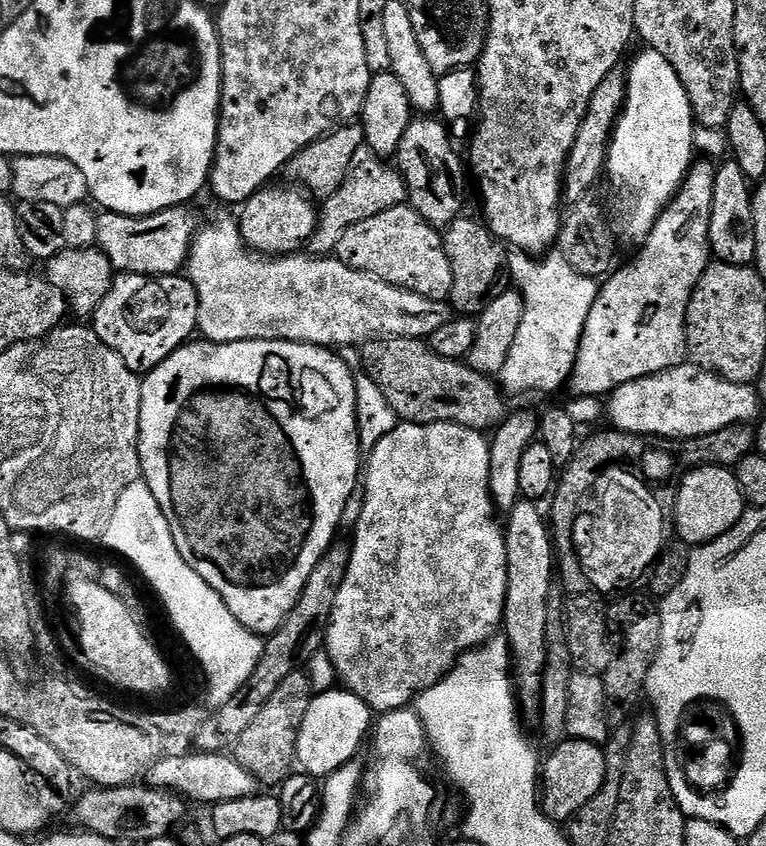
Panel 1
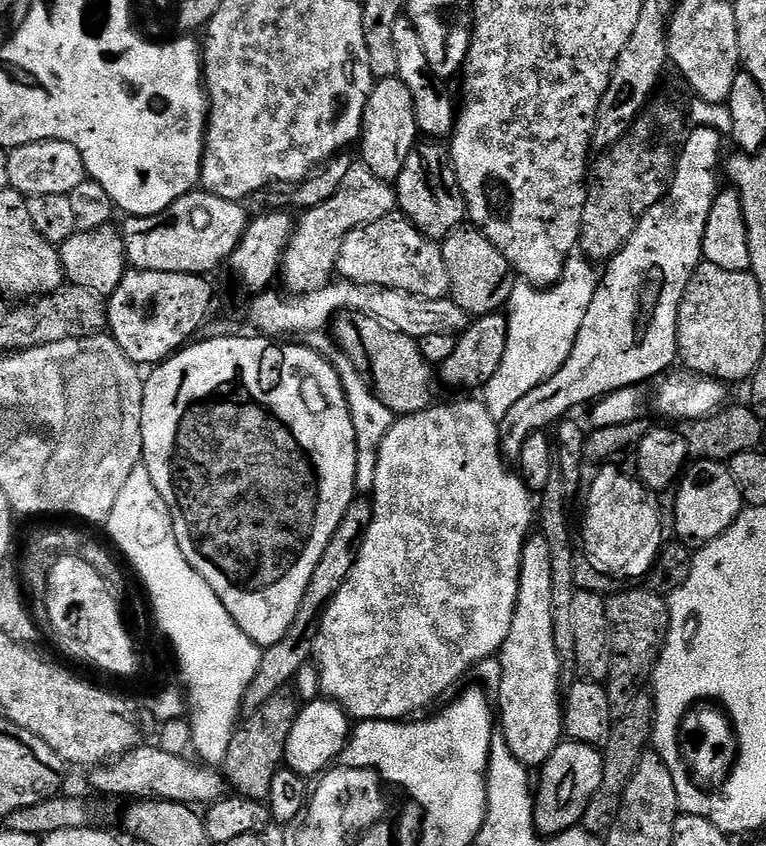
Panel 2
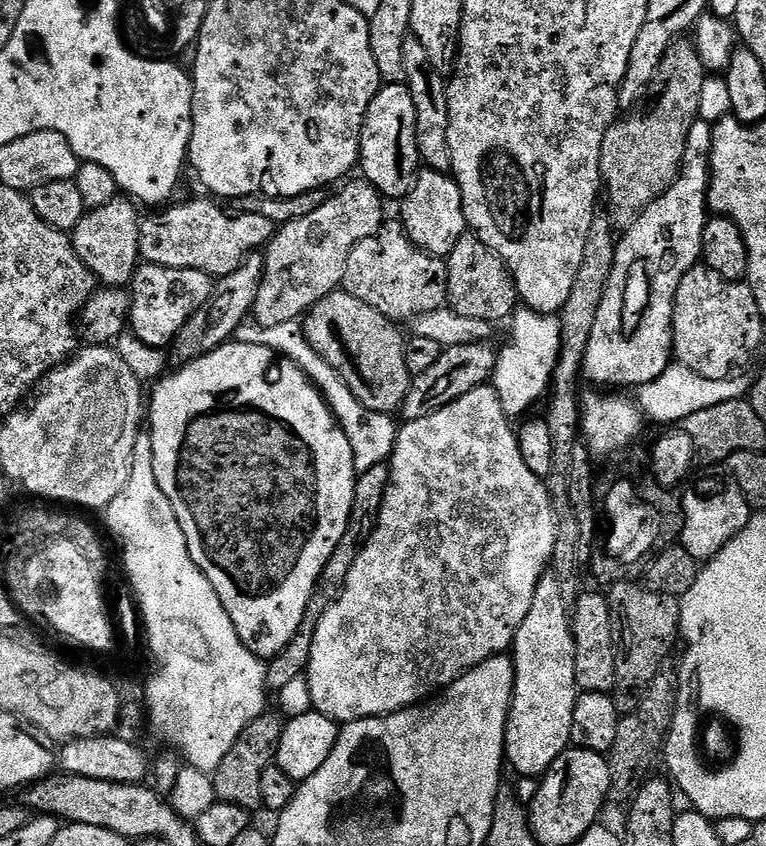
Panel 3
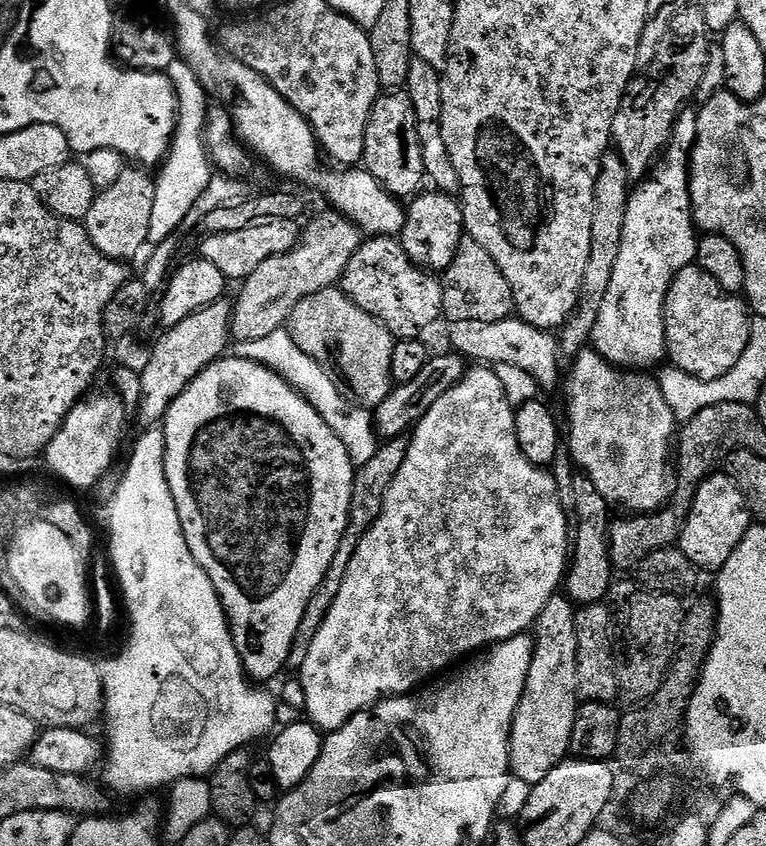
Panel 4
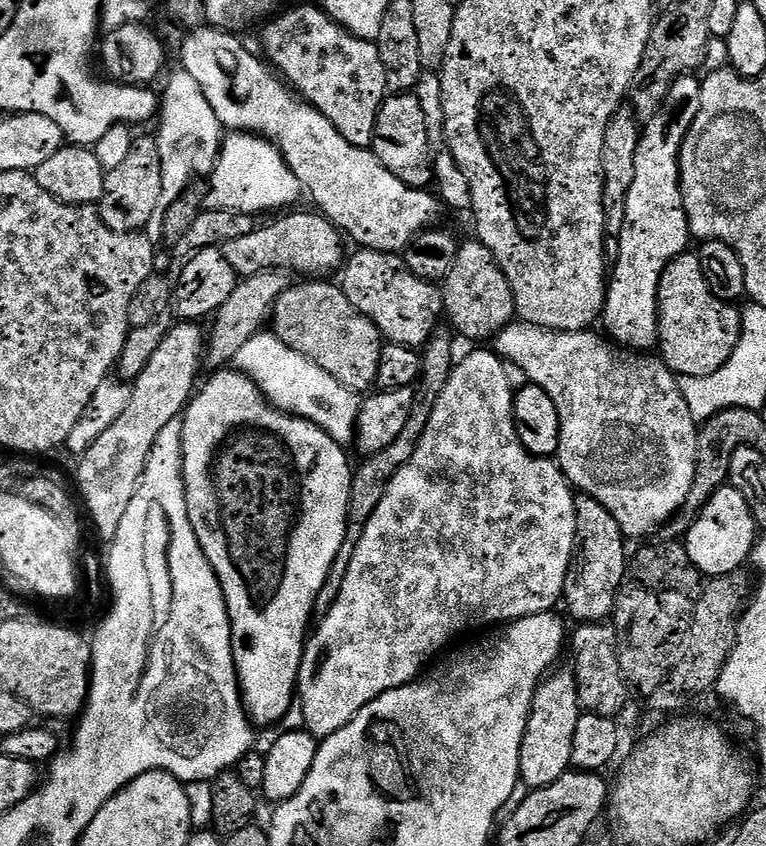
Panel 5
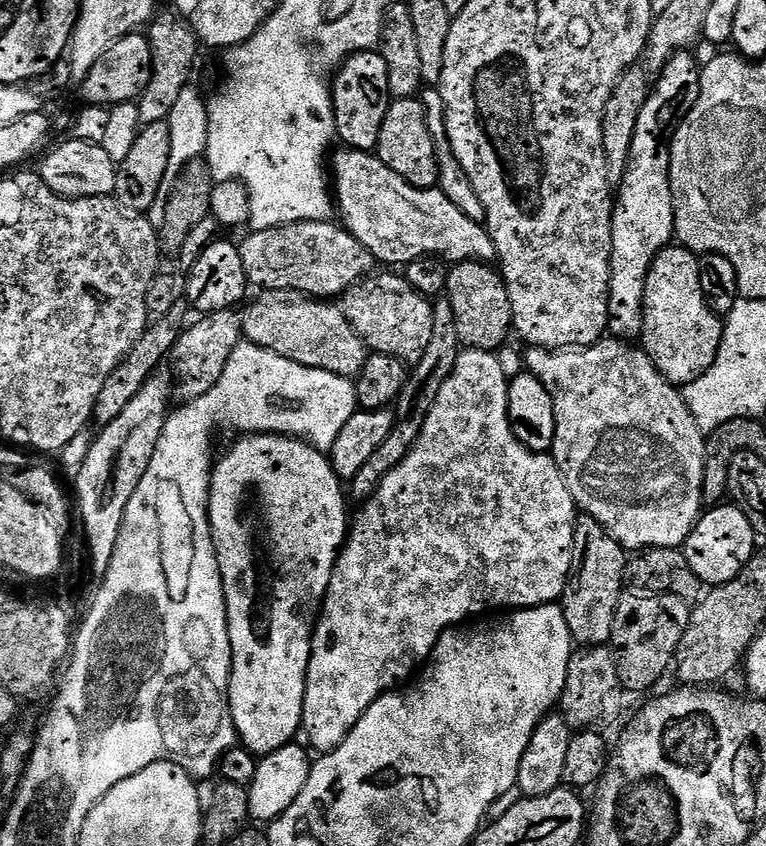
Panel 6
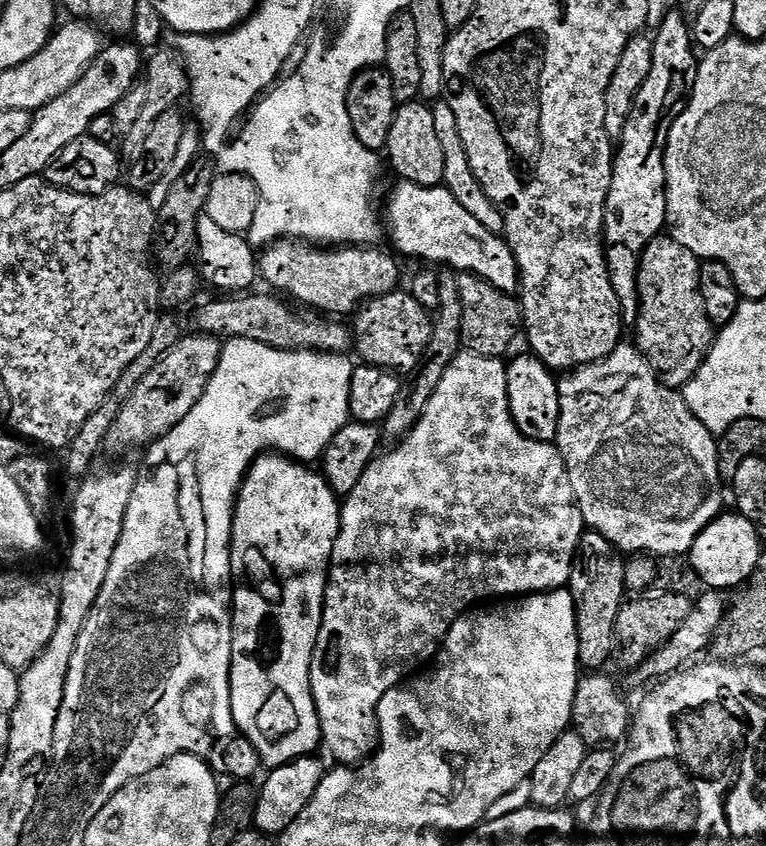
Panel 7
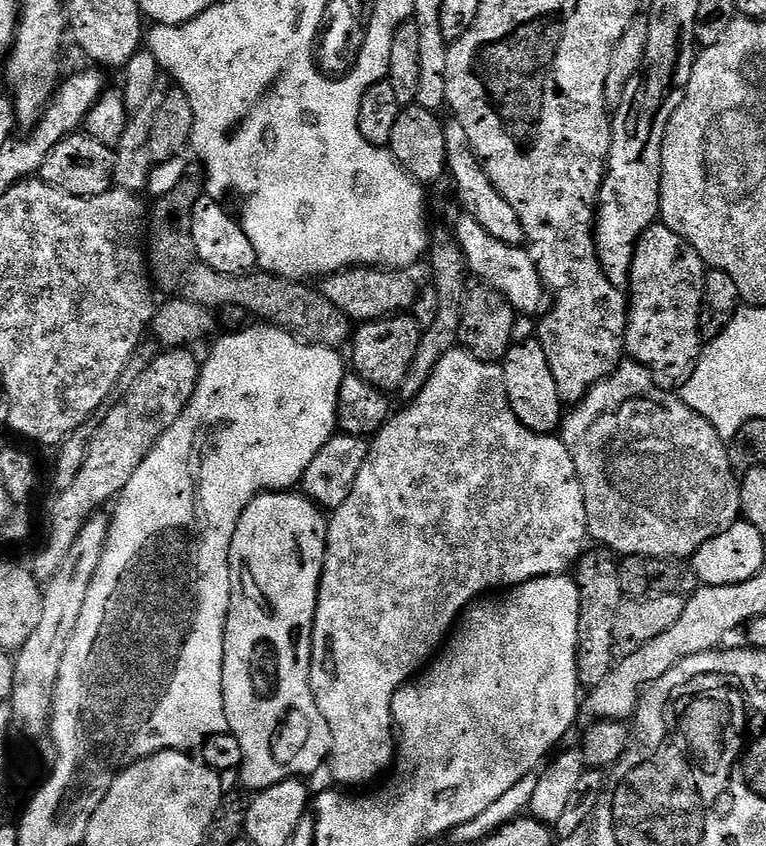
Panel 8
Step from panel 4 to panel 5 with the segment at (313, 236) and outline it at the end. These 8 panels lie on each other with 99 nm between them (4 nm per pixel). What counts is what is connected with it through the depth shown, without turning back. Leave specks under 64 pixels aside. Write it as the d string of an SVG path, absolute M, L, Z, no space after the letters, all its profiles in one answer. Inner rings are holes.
M263 272L262 274L254 274L253 276L245 276L237 283L234 294L230 294L228 301L219 308L216 315L211 317L210 325L206 332L206 364L212 370L224 370L235 361L238 350L242 350L242 346L246 346L246 342L250 342L250 338L254 338L269 323L272 309L276 307L278 298L282 293L290 287L290 280L283 272Z

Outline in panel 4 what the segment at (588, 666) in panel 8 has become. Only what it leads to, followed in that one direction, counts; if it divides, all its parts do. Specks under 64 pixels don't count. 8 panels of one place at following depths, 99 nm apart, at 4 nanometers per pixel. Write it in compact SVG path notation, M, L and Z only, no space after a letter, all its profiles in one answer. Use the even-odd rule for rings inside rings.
M583 474L574 476L574 539L570 544L570 563L566 573L566 595L573 605L601 603L611 593L614 567L609 544L610 505L598 494L594 482Z

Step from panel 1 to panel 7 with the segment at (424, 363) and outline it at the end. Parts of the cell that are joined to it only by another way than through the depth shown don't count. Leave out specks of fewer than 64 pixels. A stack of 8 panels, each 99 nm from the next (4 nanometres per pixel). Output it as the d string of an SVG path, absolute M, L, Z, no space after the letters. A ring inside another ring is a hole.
M232 294L227 298L220 298L224 300L212 300L209 304L204 304L200 309L196 312L196 317L193 318L192 324L197 333L206 335L206 336L214 336L217 338L227 338L228 340L249 340L250 342L262 342L266 346L270 346L271 348L281 348L282 350L290 350L291 352L335 352L337 354L344 354L349 351L350 348L350 332L343 328L341 321L336 318L329 318L324 314L317 314L312 310L297 310L291 303L285 302L279 295L276 294L268 294L272 296L252 296L253 294Z

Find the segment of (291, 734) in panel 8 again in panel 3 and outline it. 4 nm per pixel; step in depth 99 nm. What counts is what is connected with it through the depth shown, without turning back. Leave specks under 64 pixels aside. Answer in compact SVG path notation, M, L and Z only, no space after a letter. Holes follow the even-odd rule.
M229 342L175 370L177 372L169 371L155 385L157 388L150 392L150 403L146 408L146 424L152 427L150 435L154 450L154 478L158 478L158 486L162 486L162 494L166 494L178 518L178 526L182 526L190 558L200 567L202 574L206 574L210 586L214 586L214 594L218 594L226 614L230 614L230 622L234 622L238 638L242 638L246 650L267 662L286 650L290 638L298 634L298 626L302 626L310 594L316 592L316 583L320 580L326 562L330 562L330 554L334 554L338 542L342 542L342 534L346 534L358 475L354 450L350 450L350 438L346 438L340 429L340 421L312 379L294 361L266 346Z

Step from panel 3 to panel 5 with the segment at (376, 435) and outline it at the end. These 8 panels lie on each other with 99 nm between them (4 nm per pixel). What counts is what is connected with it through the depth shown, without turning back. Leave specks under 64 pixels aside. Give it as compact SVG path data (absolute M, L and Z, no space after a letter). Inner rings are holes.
M262 330L257 336L250 338L250 342L246 342L242 350L238 350L234 364L254 381L265 400L278 411L287 412L289 416L300 416L303 420L317 424L341 446L351 445L355 441L361 397L330 378L330 374L314 366L314 362L302 358L302 354L290 350L290 346L273 336L271 331Z

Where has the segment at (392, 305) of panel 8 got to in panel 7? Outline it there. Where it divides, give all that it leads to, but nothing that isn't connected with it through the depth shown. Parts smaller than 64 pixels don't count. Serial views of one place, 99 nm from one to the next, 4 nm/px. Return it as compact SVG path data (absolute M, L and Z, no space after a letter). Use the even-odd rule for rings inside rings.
M285 238L275 240L259 253L258 276L272 287L269 289L285 297L293 296L288 298L305 309L315 310L332 318L344 318L347 312L355 313L361 305L374 297L390 294L401 287L401 261L389 252L383 252L380 246L319 248L299 238Z

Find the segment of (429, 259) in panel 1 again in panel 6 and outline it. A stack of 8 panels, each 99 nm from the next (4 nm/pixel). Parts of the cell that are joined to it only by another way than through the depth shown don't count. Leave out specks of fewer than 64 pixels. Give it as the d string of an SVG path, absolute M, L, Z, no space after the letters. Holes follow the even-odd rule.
M380 271L352 284L350 290L339 297L338 303L369 350L390 354L390 358L398 358L411 366L426 354L426 345L430 343L430 334L434 330L433 301L414 290L399 271Z

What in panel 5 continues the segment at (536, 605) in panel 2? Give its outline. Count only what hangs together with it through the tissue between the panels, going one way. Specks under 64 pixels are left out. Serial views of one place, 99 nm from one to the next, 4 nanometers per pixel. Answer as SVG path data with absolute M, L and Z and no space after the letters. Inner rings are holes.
M553 671L541 680L530 706L520 751L520 778L530 790L558 782L558 778L562 778L562 774L572 768L570 754L574 750L574 730L578 730L582 709L576 693L575 671L560 671Z

